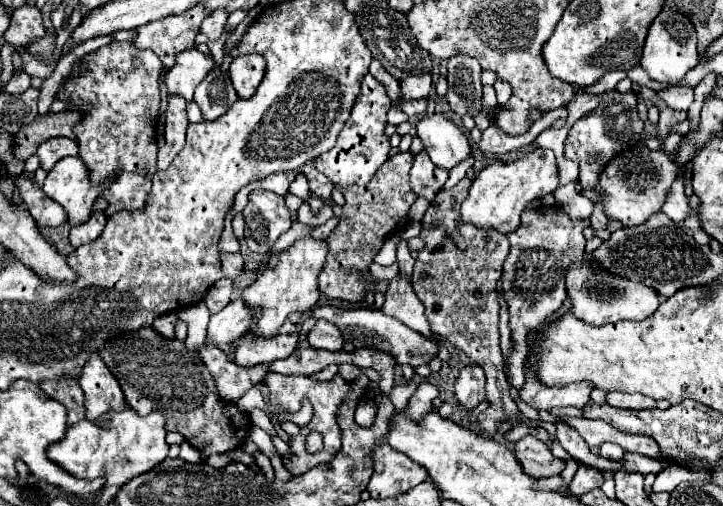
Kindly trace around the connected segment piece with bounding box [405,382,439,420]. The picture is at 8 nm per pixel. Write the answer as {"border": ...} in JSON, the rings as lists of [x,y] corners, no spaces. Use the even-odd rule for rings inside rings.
{"border":[[[421,382],[417,392],[409,398],[409,404],[405,408],[405,412],[413,418],[413,420],[419,420],[421,416],[425,416],[425,412],[429,412],[433,408],[433,398],[437,396],[437,388],[429,382]]]}

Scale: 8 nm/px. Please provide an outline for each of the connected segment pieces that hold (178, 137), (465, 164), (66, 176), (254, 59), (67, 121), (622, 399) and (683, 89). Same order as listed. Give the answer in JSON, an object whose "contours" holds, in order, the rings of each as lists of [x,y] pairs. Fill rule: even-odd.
{"contours":[[[[171,94],[165,114],[167,114],[165,144],[163,148],[159,148],[159,154],[157,154],[157,170],[167,170],[171,160],[185,146],[185,132],[189,126],[189,120],[185,114],[185,98],[181,98],[179,94]]],[[[471,154],[467,160],[463,160],[459,166],[455,166],[455,168],[449,172],[449,180],[445,182],[445,186],[443,186],[443,188],[453,188],[461,178],[465,178],[465,170],[467,170],[467,168],[471,168],[471,166],[473,166],[473,162],[475,162],[475,160],[473,160],[473,154]]],[[[67,156],[61,158],[47,174],[43,192],[59,202],[69,214],[69,224],[77,226],[89,220],[93,202],[107,186],[109,182],[95,186],[89,180],[89,170],[85,162],[79,156]]],[[[243,54],[233,58],[229,76],[239,98],[251,98],[265,74],[265,60],[261,54]]],[[[71,110],[37,116],[29,126],[23,126],[13,136],[13,156],[17,160],[27,160],[31,154],[37,152],[37,146],[49,138],[55,136],[75,138],[73,126],[79,120],[81,120],[79,112],[71,112]]],[[[609,392],[607,394],[607,404],[613,408],[623,408],[623,410],[645,410],[653,408],[655,400],[643,394],[625,394],[625,392]]],[[[669,86],[659,90],[657,96],[671,108],[671,110],[687,110],[693,102],[693,88],[689,86]]]]}

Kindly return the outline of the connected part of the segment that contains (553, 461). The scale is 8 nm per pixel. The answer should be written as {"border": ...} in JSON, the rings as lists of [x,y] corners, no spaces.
{"border":[[[525,436],[513,446],[515,458],[521,462],[525,474],[533,478],[549,478],[559,474],[565,468],[565,462],[555,458],[551,450],[537,438]]]}

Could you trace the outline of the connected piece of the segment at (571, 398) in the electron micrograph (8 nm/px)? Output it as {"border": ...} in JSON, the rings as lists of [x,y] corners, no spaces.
{"border":[[[527,370],[527,380],[521,390],[521,400],[525,400],[535,410],[551,410],[557,406],[581,408],[589,402],[593,390],[591,382],[577,382],[567,386],[545,386],[533,372]]]}

